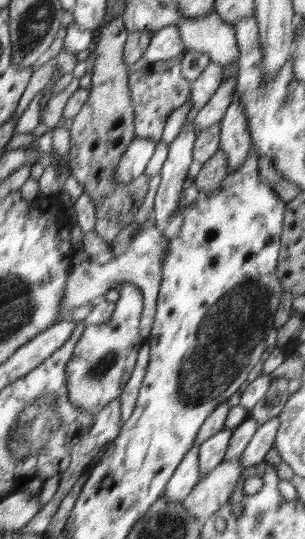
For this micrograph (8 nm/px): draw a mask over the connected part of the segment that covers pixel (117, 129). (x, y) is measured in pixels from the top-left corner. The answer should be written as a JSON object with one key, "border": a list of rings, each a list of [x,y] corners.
{"border":[[[121,16],[101,26],[96,34],[92,47],[95,61],[91,72],[90,95],[70,126],[71,141],[67,164],[73,177],[81,184],[83,192],[95,204],[96,234],[110,243],[135,220],[134,216],[146,198],[150,178],[147,178],[144,172],[132,182],[116,184],[113,180],[113,172],[119,158],[122,158],[122,154],[135,137],[134,107],[128,89],[130,71],[123,61],[128,31]]]}

